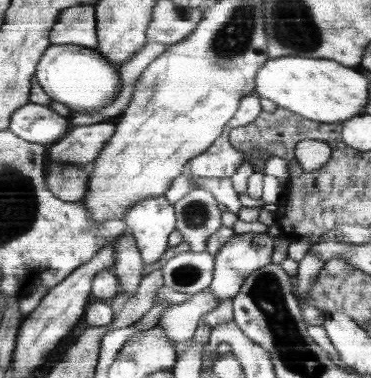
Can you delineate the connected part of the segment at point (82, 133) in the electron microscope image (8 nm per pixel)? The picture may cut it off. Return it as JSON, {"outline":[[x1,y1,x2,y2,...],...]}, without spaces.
{"outline":[[116,121,73,127,61,141,51,145,49,162,92,166,118,132]]}

